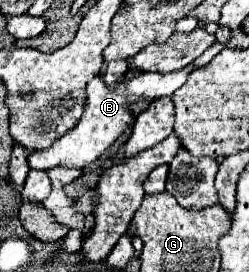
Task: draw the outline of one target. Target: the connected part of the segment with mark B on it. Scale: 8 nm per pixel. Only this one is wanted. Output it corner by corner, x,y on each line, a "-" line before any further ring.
212,44
210,50
206,50
200,58
194,60
192,66
180,70
180,72
170,72
170,74
152,74
152,72
140,72
132,78
120,78
116,82
116,86
108,86
102,76
94,76
88,86
86,86
86,98
84,98
84,114
78,120
76,128
66,132
62,138
58,138
50,148
46,150
34,150
28,156
28,164
34,170
50,170
56,166
62,168
86,168
90,166
94,160
98,160
104,152
108,152
112,148
112,144
132,126
134,122
134,114
132,114
132,106
140,100
140,98
150,98
156,100
160,96
170,96
172,92
176,92
188,78
192,68
204,66
206,62
210,62
220,50
224,48
224,44

